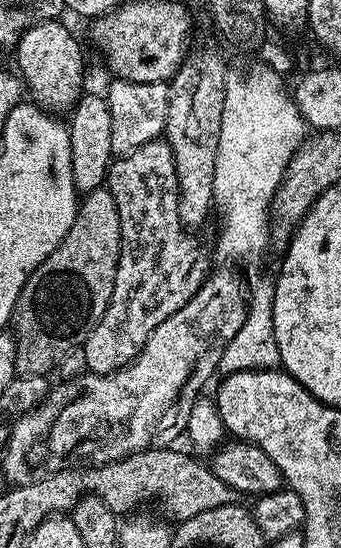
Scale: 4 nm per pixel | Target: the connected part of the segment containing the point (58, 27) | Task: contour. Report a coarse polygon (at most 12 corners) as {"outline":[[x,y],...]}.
{"outline":[[56,20],[17,47],[30,97],[70,112],[85,93],[83,50]]}

